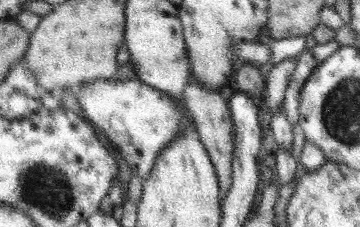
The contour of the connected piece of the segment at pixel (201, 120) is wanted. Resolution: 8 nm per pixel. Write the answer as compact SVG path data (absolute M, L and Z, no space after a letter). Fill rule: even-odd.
M195 81L186 85L185 90L183 90L183 97L184 105L191 113L193 122L195 122L195 129L199 131L201 141L207 146L213 165L216 166L217 174L220 176L220 196L225 197L229 193L232 184L232 160L235 140L235 128L230 118L227 97L222 94L213 94L213 91L201 88Z

